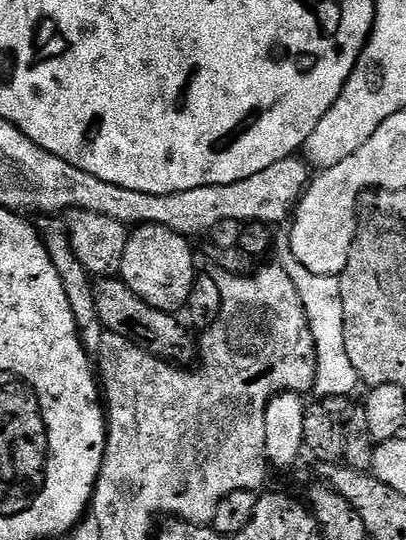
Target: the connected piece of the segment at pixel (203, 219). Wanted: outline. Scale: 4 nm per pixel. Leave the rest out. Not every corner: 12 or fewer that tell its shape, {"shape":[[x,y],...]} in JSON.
{"shape":[[290,157],[231,185],[144,196],[143,219],[186,237],[294,214],[310,164]]}

